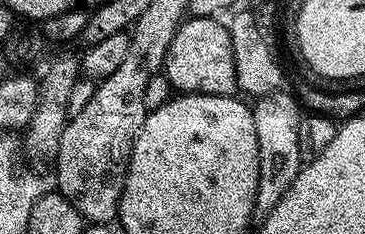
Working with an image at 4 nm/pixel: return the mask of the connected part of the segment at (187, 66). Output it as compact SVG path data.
M187 18L174 35L166 51L164 74L178 93L195 95L234 95L238 91L236 61L232 53L230 28L217 18Z

